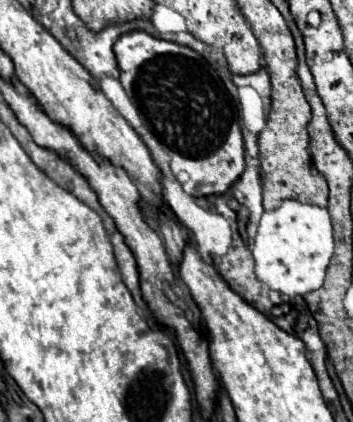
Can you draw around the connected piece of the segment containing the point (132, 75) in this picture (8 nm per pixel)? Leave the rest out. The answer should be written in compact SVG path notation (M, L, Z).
M132 30L122 34L114 42L114 54L120 70L120 84L138 108L146 128L154 134L162 150L170 156L170 170L174 178L180 180L182 190L194 198L226 194L228 188L240 180L246 162L244 140L238 124L238 110L234 100L226 92L218 72L214 74L214 68L208 64L208 60L192 48L162 38L154 38L144 30Z

